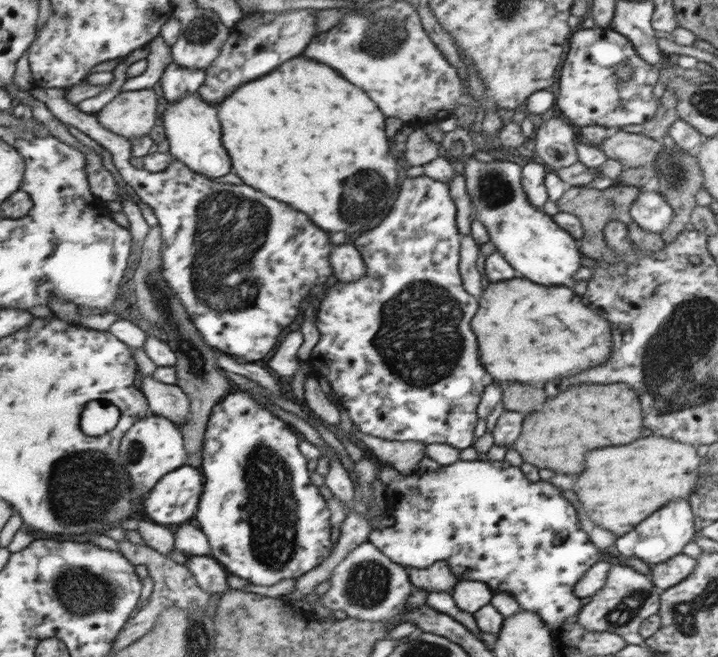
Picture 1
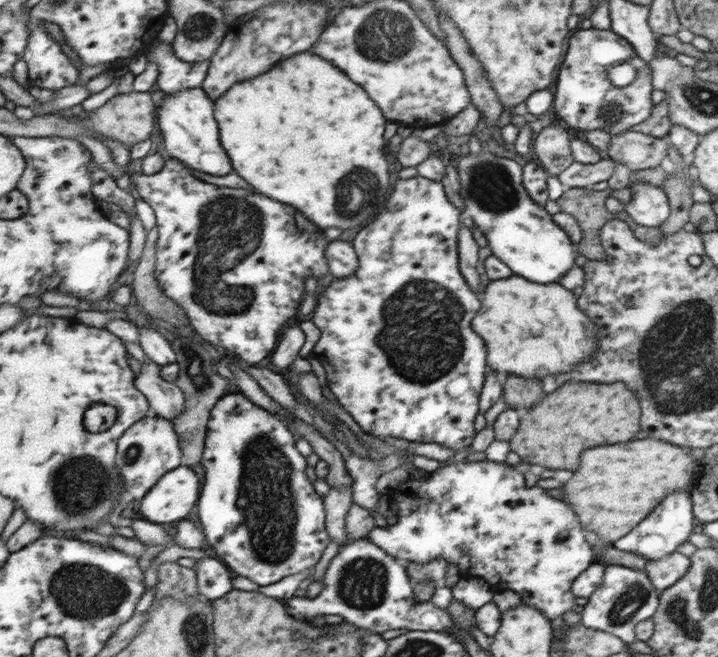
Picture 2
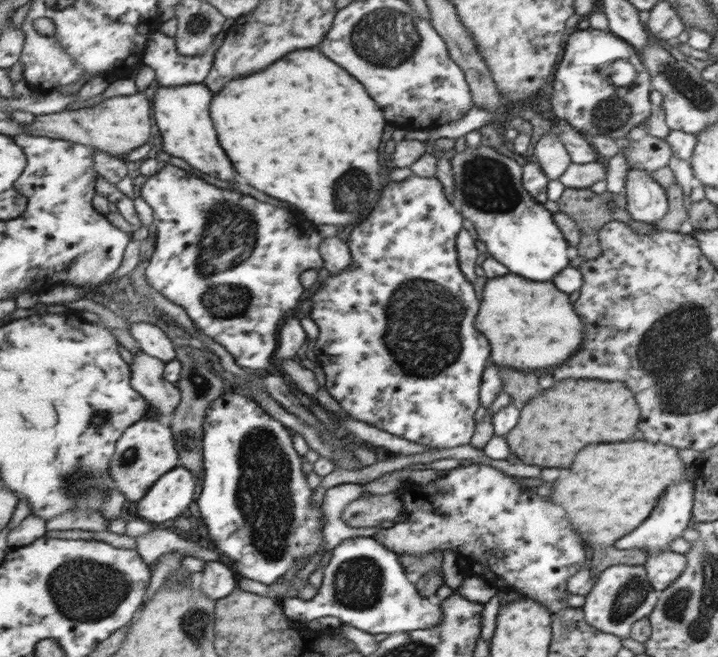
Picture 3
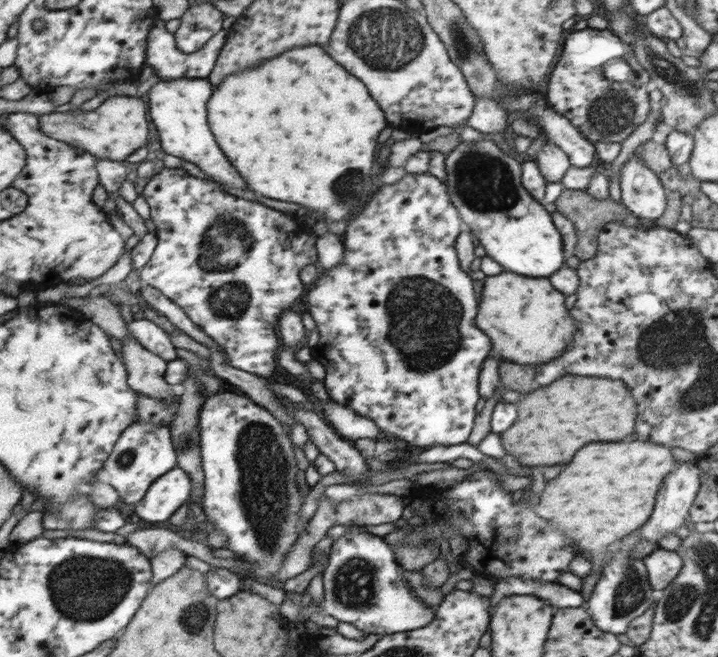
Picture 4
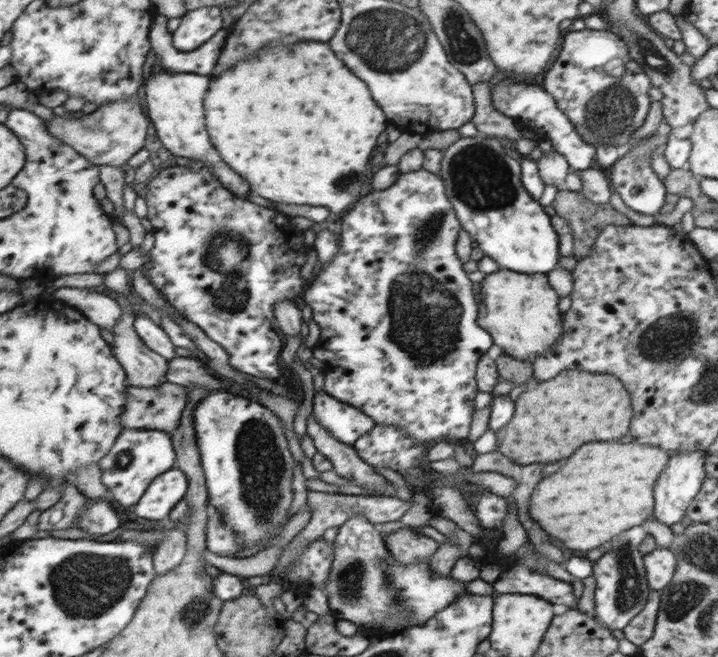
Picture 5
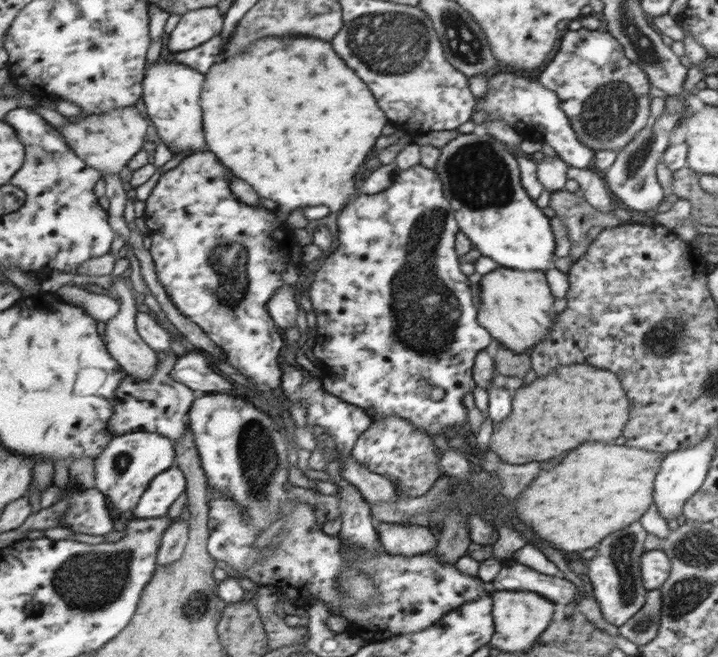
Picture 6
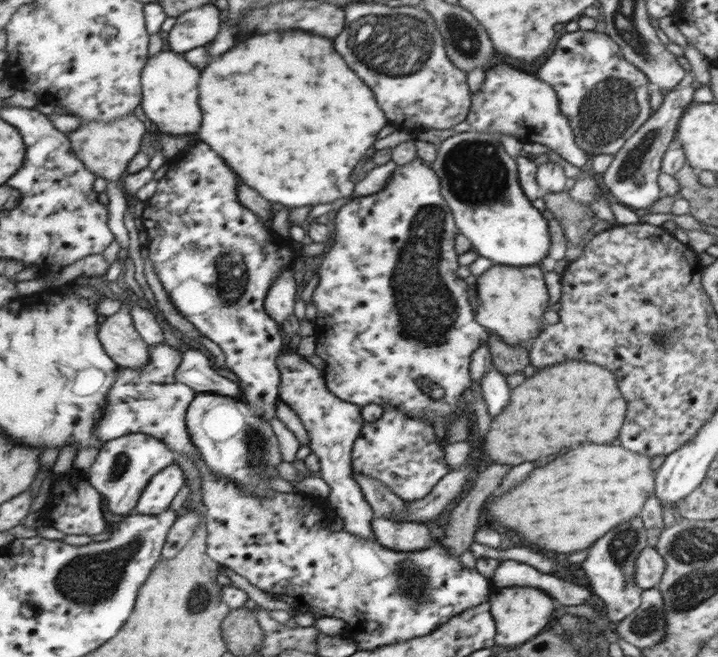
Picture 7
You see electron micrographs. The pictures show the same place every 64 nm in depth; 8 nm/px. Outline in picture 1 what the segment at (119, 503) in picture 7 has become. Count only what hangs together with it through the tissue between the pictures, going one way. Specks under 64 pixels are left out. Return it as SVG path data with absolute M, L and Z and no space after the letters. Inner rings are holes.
M150 413L137 421L125 434L120 446L121 461L130 473L133 490L143 497L161 482L165 476L186 465L184 434L171 419Z

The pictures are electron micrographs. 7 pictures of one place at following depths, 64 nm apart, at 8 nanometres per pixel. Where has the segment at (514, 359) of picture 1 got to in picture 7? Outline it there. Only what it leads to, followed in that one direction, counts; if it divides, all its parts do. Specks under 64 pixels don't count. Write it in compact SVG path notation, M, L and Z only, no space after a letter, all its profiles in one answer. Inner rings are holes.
M493 264L475 280L478 303L476 319L489 334L497 336L504 344L528 346L546 327L543 312L549 309L544 273L538 266L505 266Z

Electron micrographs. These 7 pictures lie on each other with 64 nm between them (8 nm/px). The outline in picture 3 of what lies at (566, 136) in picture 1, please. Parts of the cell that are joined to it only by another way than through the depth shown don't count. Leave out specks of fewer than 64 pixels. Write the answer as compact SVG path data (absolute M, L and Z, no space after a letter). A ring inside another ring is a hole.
M547 131L538 142L535 142L533 157L547 180L558 179L570 163L569 155L560 142L560 138L551 131Z

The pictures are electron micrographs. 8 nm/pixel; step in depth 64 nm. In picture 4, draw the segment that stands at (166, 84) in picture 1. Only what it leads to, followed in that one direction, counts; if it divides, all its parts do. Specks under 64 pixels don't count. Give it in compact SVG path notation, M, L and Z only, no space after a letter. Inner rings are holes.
M156 18L154 26L149 35L149 49L147 49L147 62L146 64L156 70L156 74L160 80L185 80L185 78L206 78L211 72L215 59L219 54L219 49L223 46L227 27L219 29L215 34L211 35L211 38L205 44L202 44L199 50L191 52L191 54L185 54L176 45L176 36L165 29L165 20Z

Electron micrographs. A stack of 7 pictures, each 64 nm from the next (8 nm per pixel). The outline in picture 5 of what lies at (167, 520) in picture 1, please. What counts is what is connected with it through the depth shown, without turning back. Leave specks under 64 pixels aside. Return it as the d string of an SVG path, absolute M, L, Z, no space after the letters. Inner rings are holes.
M175 467L149 485L144 497L134 506L134 514L147 521L165 520L185 498L187 490L188 479Z

